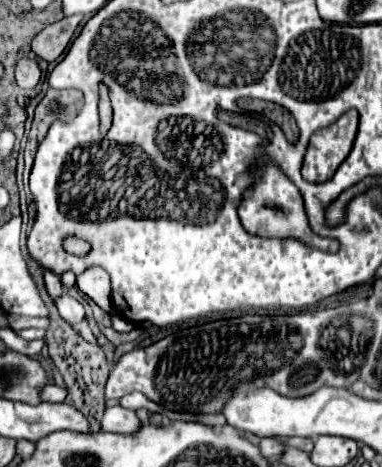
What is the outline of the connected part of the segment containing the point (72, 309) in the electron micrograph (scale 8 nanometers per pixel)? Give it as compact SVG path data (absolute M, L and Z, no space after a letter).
M64 293L64 295L60 297L60 301L56 301L56 307L58 307L60 317L62 317L68 325L72 325L72 327L78 325L78 323L82 323L84 317L86 317L84 307L82 307L74 297L70 297L68 293Z

